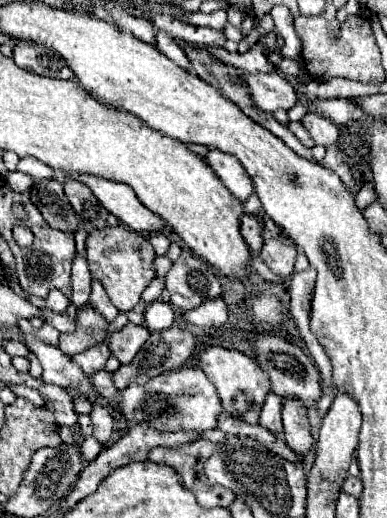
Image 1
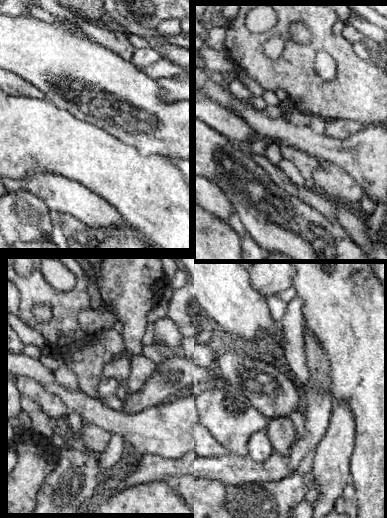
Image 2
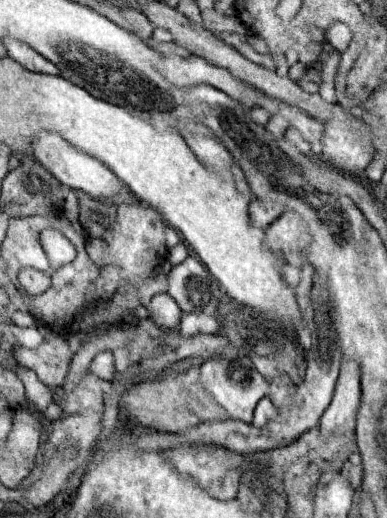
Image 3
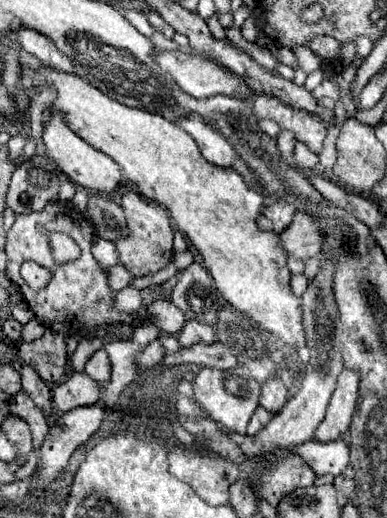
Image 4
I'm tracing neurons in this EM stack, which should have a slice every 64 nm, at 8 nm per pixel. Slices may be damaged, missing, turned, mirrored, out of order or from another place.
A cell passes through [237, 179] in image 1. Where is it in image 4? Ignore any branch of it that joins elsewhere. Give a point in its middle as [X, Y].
[214, 147]

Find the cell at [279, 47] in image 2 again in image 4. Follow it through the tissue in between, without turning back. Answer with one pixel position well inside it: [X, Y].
[311, 15]

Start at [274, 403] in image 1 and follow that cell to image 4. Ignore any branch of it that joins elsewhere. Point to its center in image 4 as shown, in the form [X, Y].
[260, 419]

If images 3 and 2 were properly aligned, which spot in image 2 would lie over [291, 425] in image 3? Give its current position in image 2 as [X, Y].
[285, 457]

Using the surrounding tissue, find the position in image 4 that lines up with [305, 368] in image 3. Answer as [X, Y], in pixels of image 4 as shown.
[303, 380]

